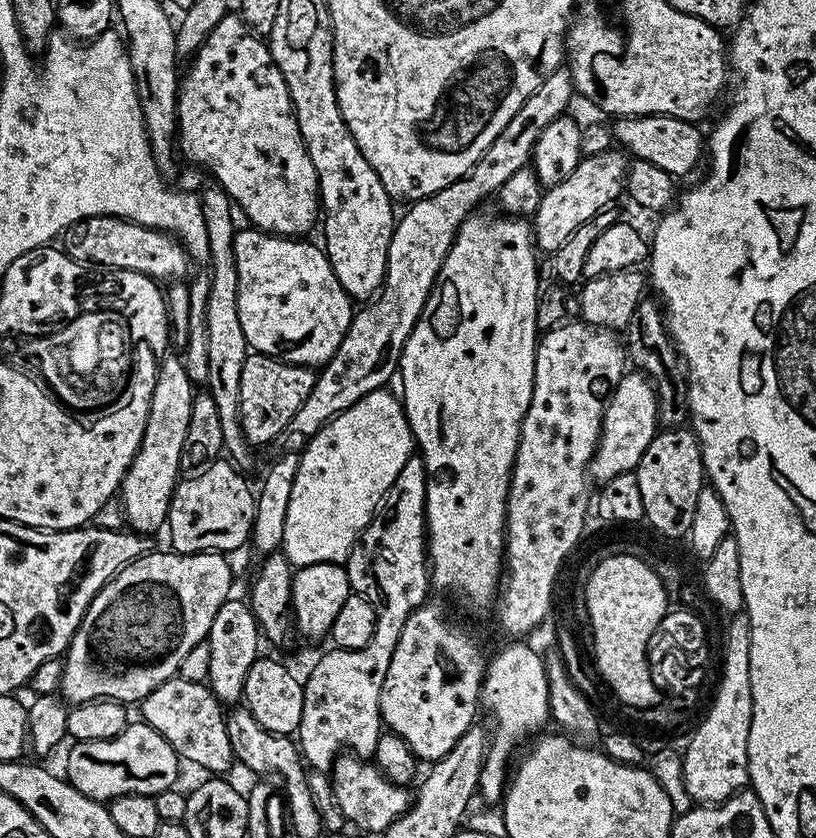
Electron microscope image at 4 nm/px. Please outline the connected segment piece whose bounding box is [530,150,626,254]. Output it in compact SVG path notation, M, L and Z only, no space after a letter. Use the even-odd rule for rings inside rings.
M609 150L597 156L586 156L574 166L574 170L562 182L551 185L541 195L530 227L534 233L534 244L541 253L551 254L596 213L603 212L611 200L616 200L626 188L626 156L623 151ZM625 159L625 160L624 160ZM544 251L544 252L543 252Z

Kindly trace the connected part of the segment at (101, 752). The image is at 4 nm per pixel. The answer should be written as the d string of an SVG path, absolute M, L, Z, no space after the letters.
M137 724L136 729L129 726L122 734L109 740L73 743L63 769L68 783L86 794L86 798L101 802L111 802L130 794L155 798L162 790L173 787L182 767L174 746L170 746L170 742L166 742L166 738L162 738L162 734L158 734L158 730L149 724Z

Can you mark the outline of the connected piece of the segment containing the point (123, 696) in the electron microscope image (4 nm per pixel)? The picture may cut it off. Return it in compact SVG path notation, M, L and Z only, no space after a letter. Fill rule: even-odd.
M153 550L144 553L144 555L138 557L138 559L130 561L126 567L121 568L111 580L107 580L105 584L101 586L96 597L88 603L86 614L82 618L78 630L72 635L72 642L68 645L66 655L62 660L59 691L62 693L63 699L72 706L85 704L91 700L118 700L121 702L133 700L133 702L139 702L145 700L158 686L162 686L162 682L173 679L180 671L182 658L186 658L186 654L190 654L190 650L194 650L194 646L198 646L198 642L208 639L208 631L214 622L214 614L218 614L220 607L233 595L232 568L228 565L228 560L229 557L223 552L181 554L171 550L165 550L165 552ZM175 576L180 576L180 584L167 584L167 582L164 581L172 580Z

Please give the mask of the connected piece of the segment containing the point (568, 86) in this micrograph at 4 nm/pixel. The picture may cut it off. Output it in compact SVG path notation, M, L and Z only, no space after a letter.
M561 66L544 79L542 86L538 86L538 90L534 90L534 94L530 94L530 98L526 98L522 110L518 110L518 114L514 114L514 118L510 118L510 122L506 122L506 130L502 130L502 134L498 134L498 138L494 138L494 142L490 142L490 146L484 151L482 158L478 158L478 162L467 176L455 180L453 184L438 190L432 196L423 196L422 199L407 205L408 213L401 220L399 217L392 229L390 250L388 251L388 269L378 295L371 302L365 303L361 307L365 307L361 312L359 309L353 315L352 325L346 330L338 350L330 357L328 363L319 369L316 385L310 390L304 405L294 414L290 425L291 431L296 431L298 435L304 436L303 438L311 438L318 429L323 428L342 410L354 406L354 402L358 402L366 394L381 391L387 385L384 383L391 376L393 379L397 375L402 350L422 314L422 306L426 306L426 298L430 294L430 290L436 284L438 270L442 266L446 254L456 242L456 231L465 220L475 213L472 211L475 210L479 200L486 199L491 192L492 195L499 193L501 186L508 179L514 174L518 174L518 170L525 168L532 159L532 147L536 145L540 131L569 111L568 103L571 102L572 96L574 97L572 74L567 67Z

